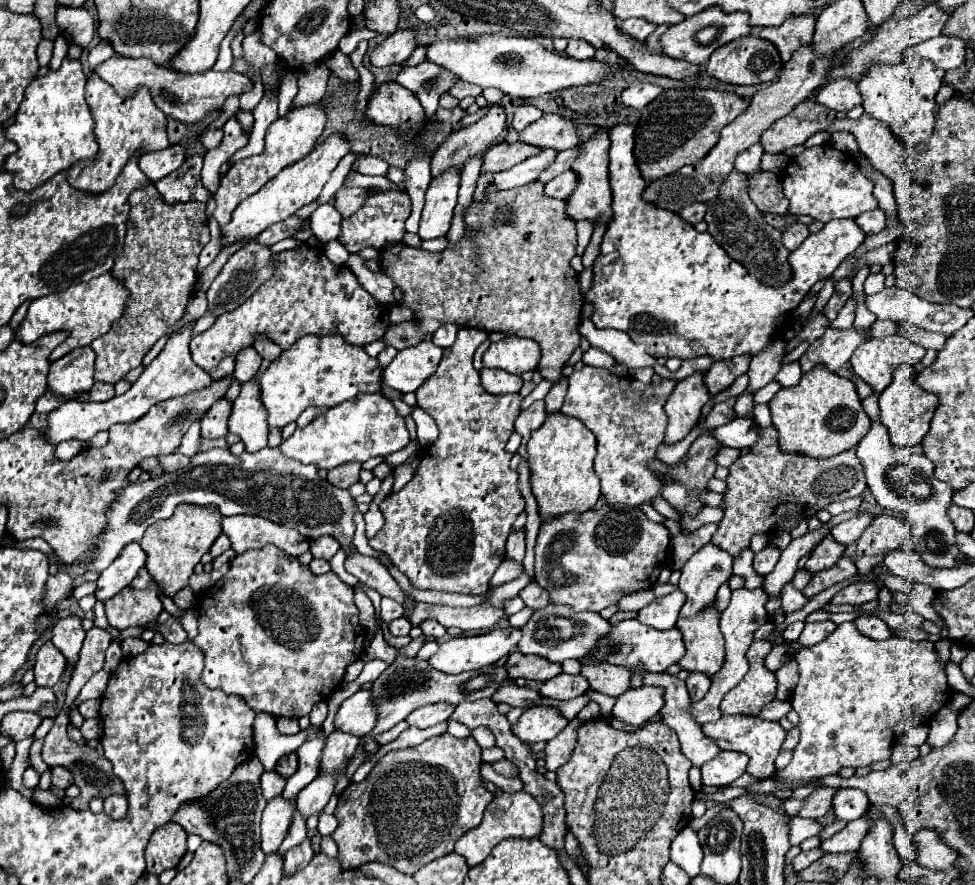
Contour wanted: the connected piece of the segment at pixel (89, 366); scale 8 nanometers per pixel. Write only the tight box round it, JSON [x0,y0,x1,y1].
[48,346,94,400]

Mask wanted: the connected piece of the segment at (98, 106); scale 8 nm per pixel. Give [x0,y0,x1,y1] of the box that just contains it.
[68,74,170,194]

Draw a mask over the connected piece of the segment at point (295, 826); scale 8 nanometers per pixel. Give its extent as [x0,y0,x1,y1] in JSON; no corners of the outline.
[278,810,306,856]

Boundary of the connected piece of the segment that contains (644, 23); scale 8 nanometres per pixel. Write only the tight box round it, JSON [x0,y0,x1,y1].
[620,18,656,42]

